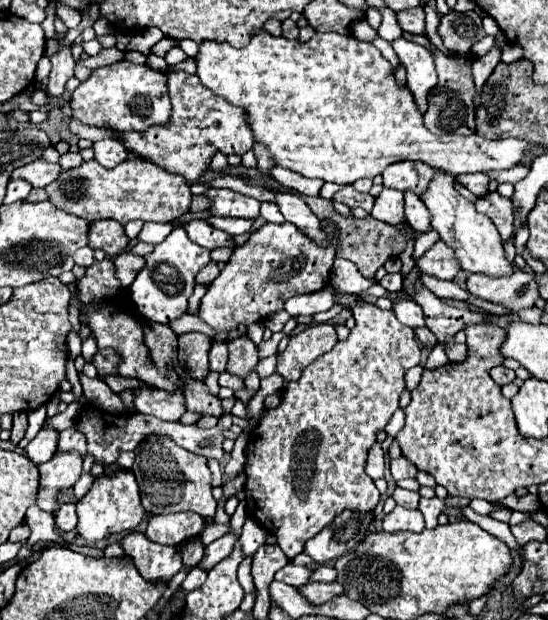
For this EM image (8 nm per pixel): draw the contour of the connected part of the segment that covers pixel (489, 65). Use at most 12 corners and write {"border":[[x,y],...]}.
{"border":[[498,32],[494,46],[488,54],[472,64],[472,76],[476,78],[476,106],[478,96],[500,62],[502,46],[508,42]]}

